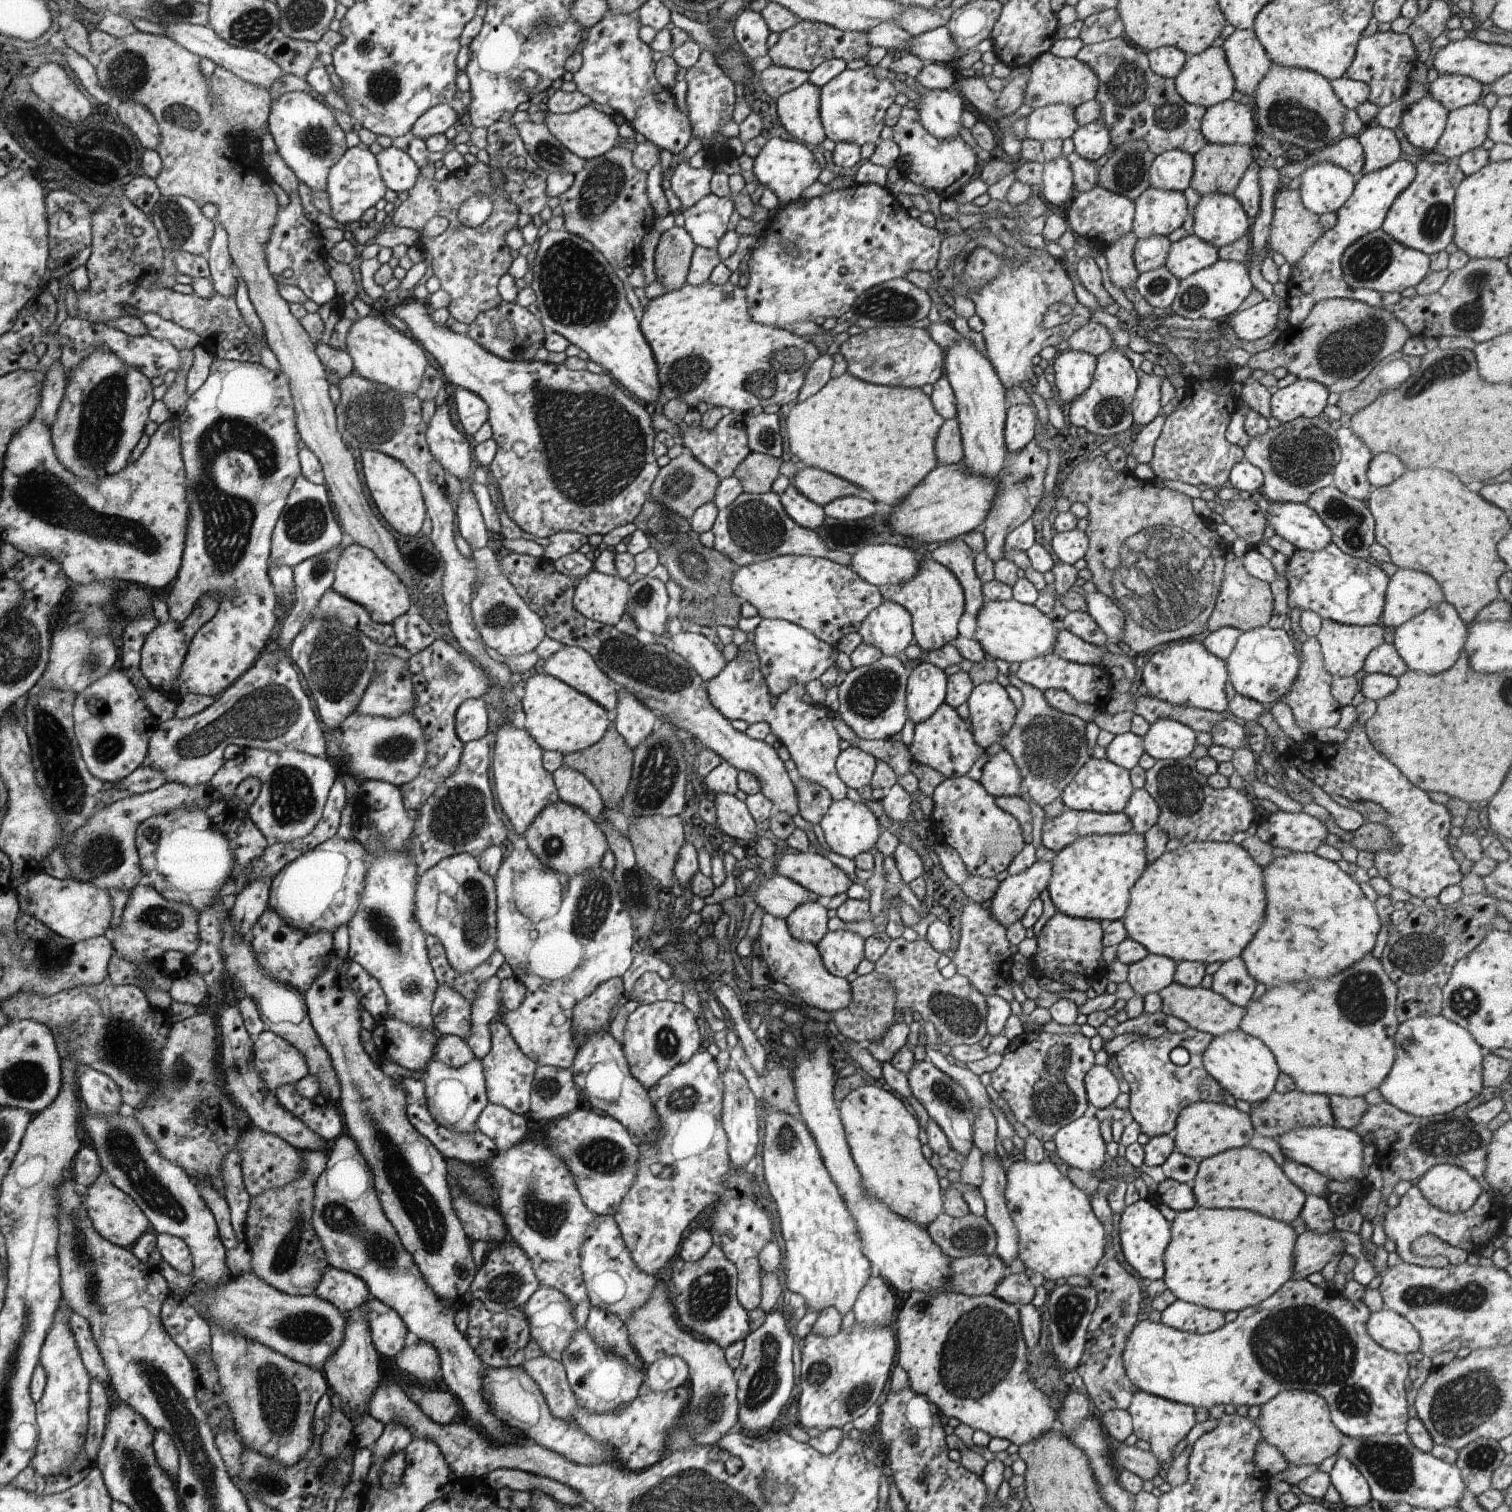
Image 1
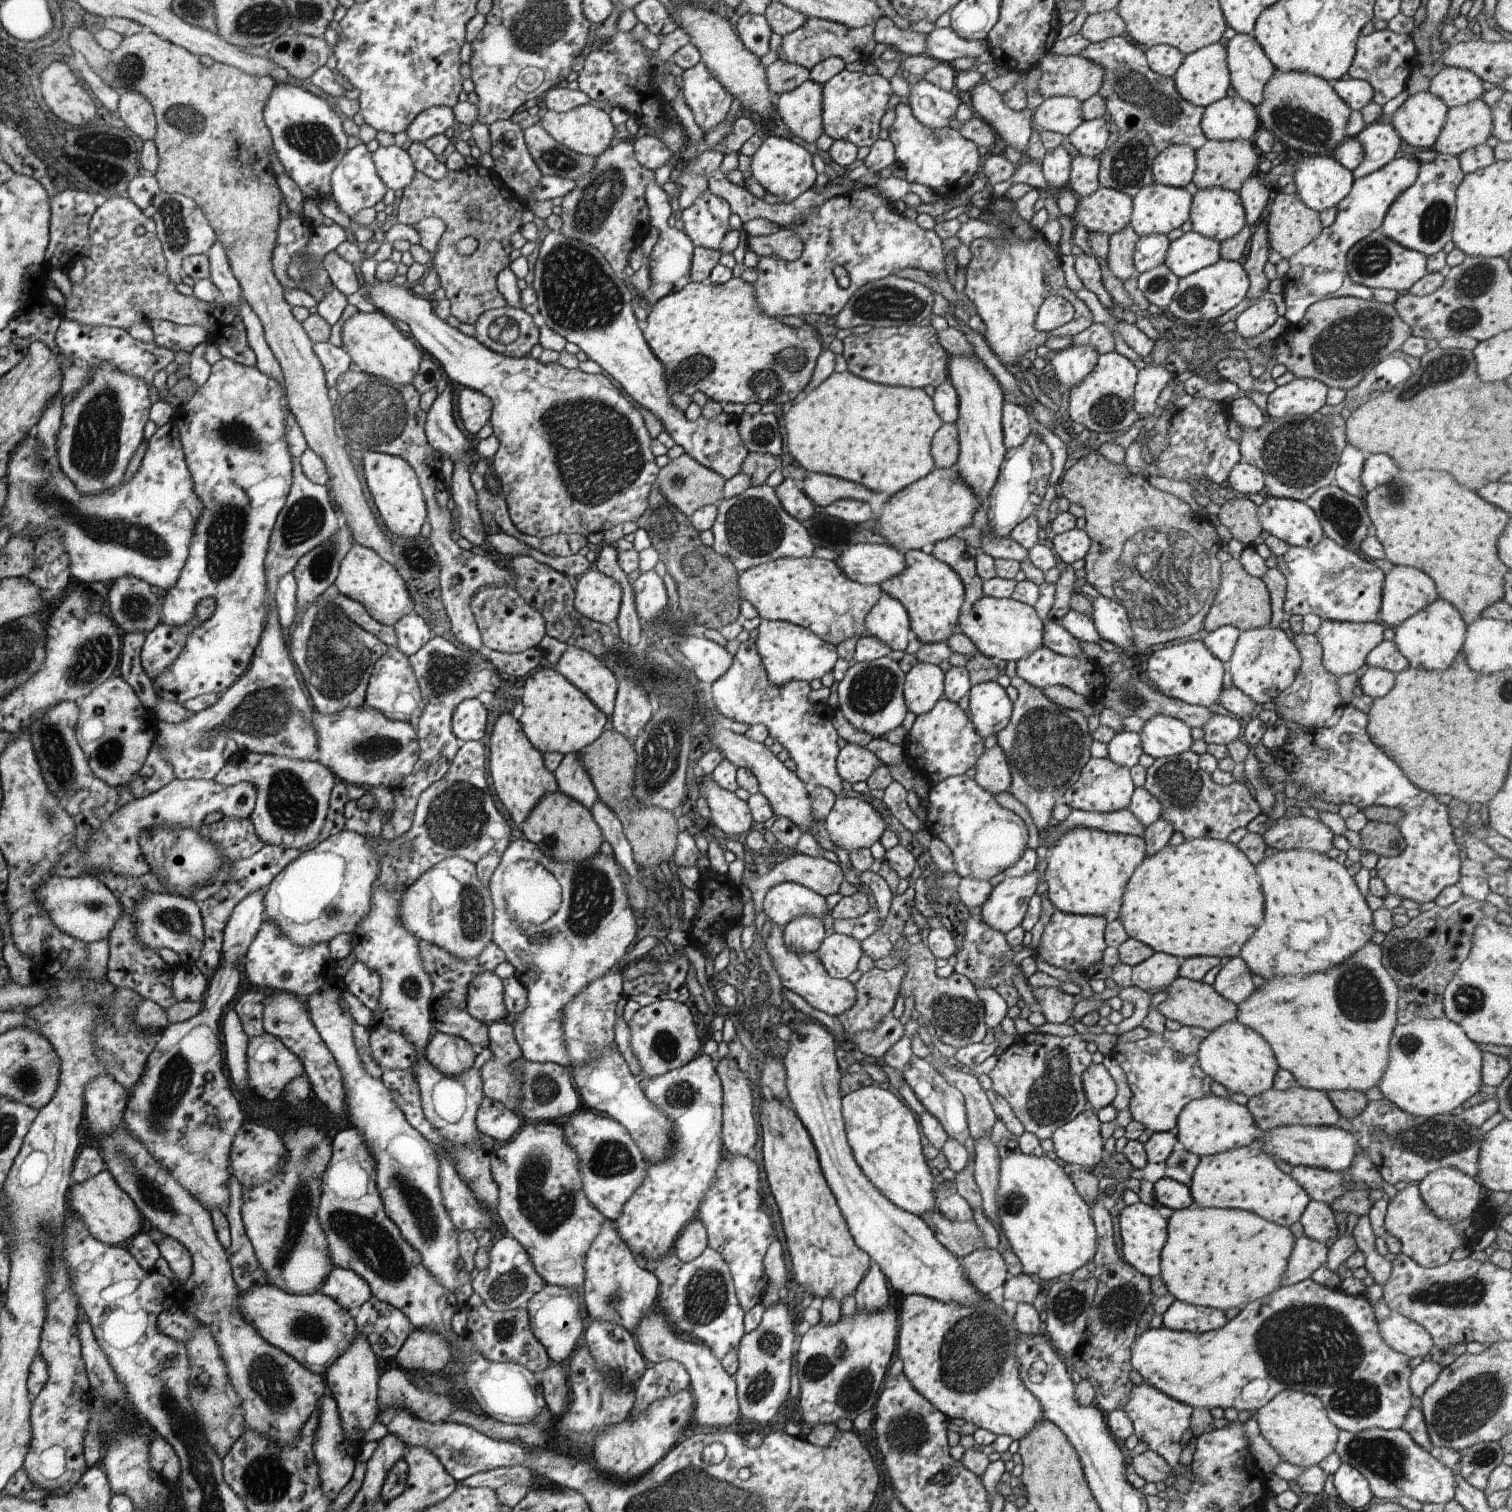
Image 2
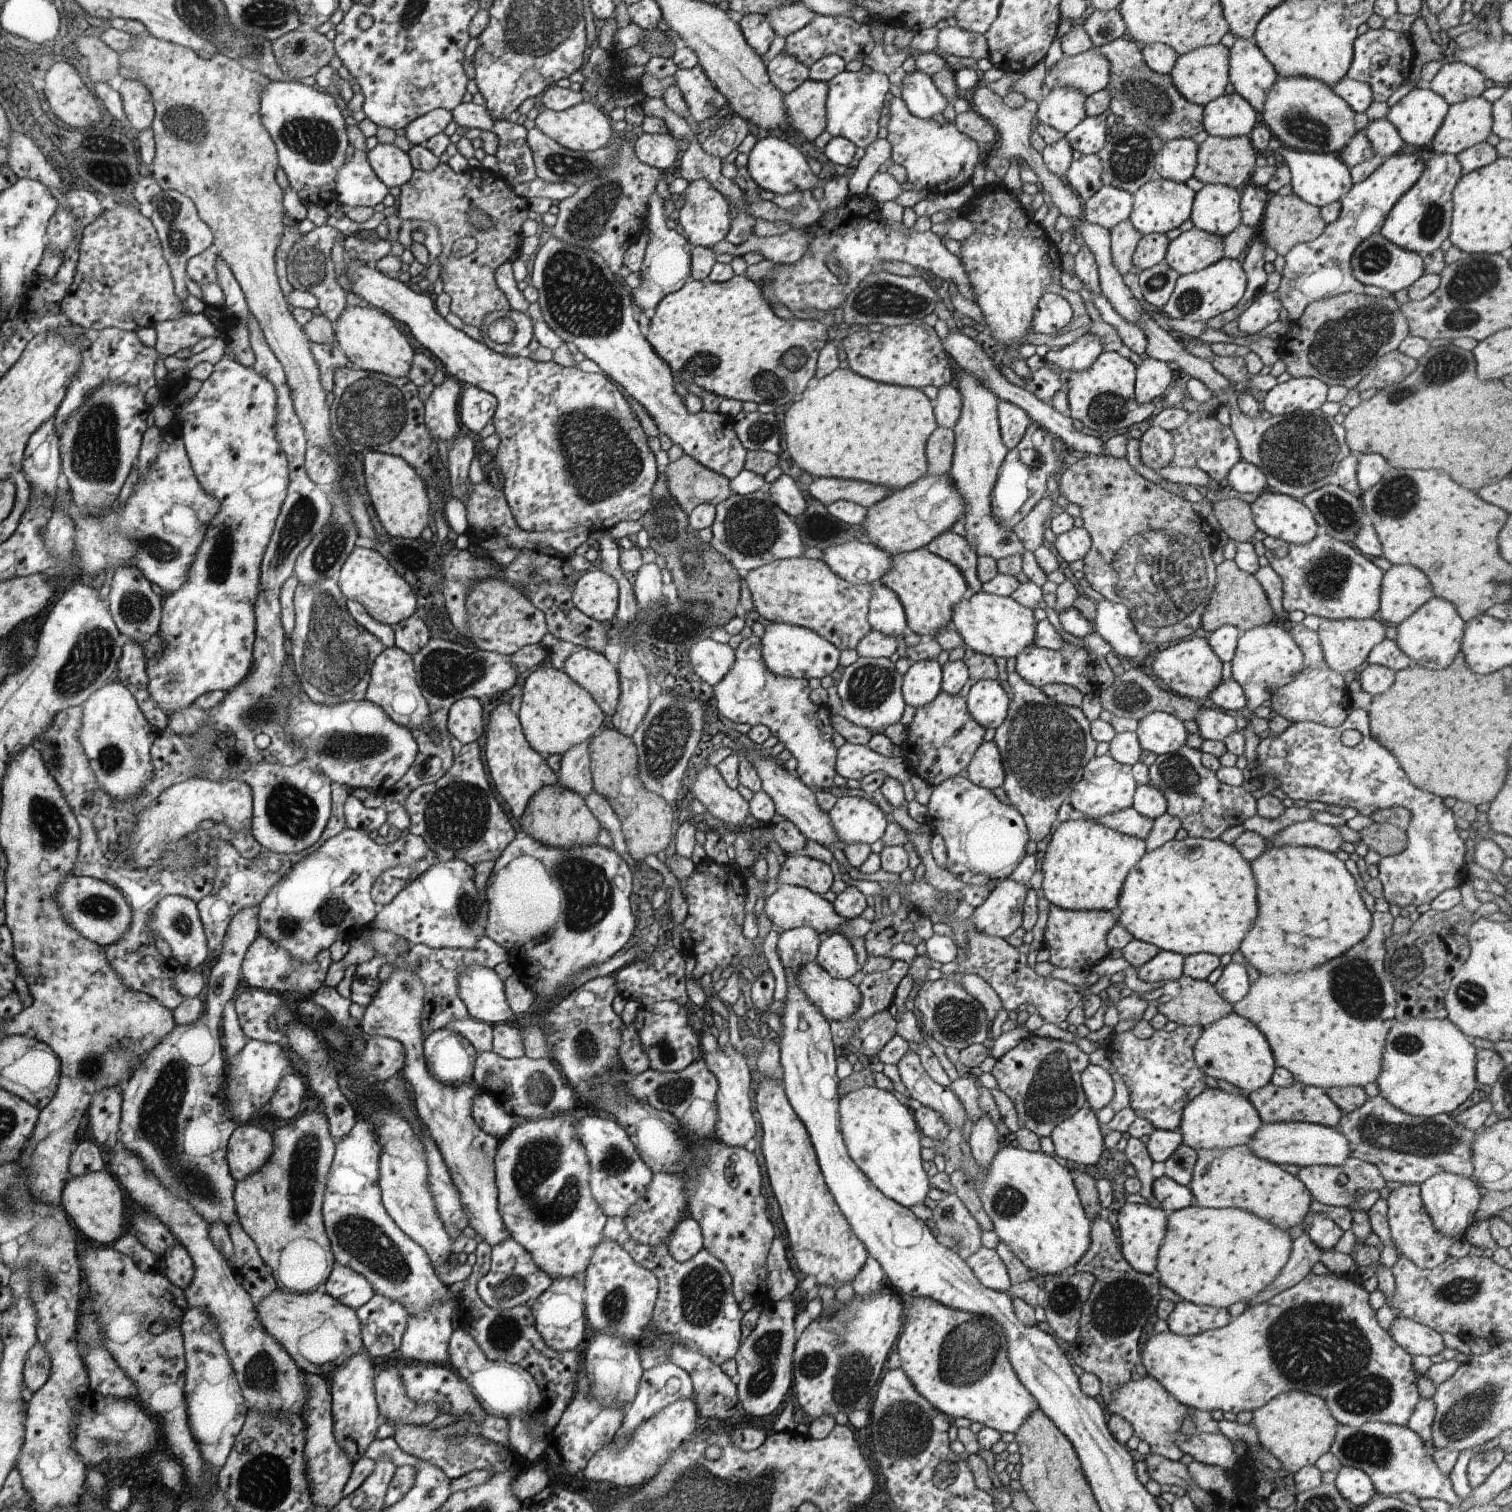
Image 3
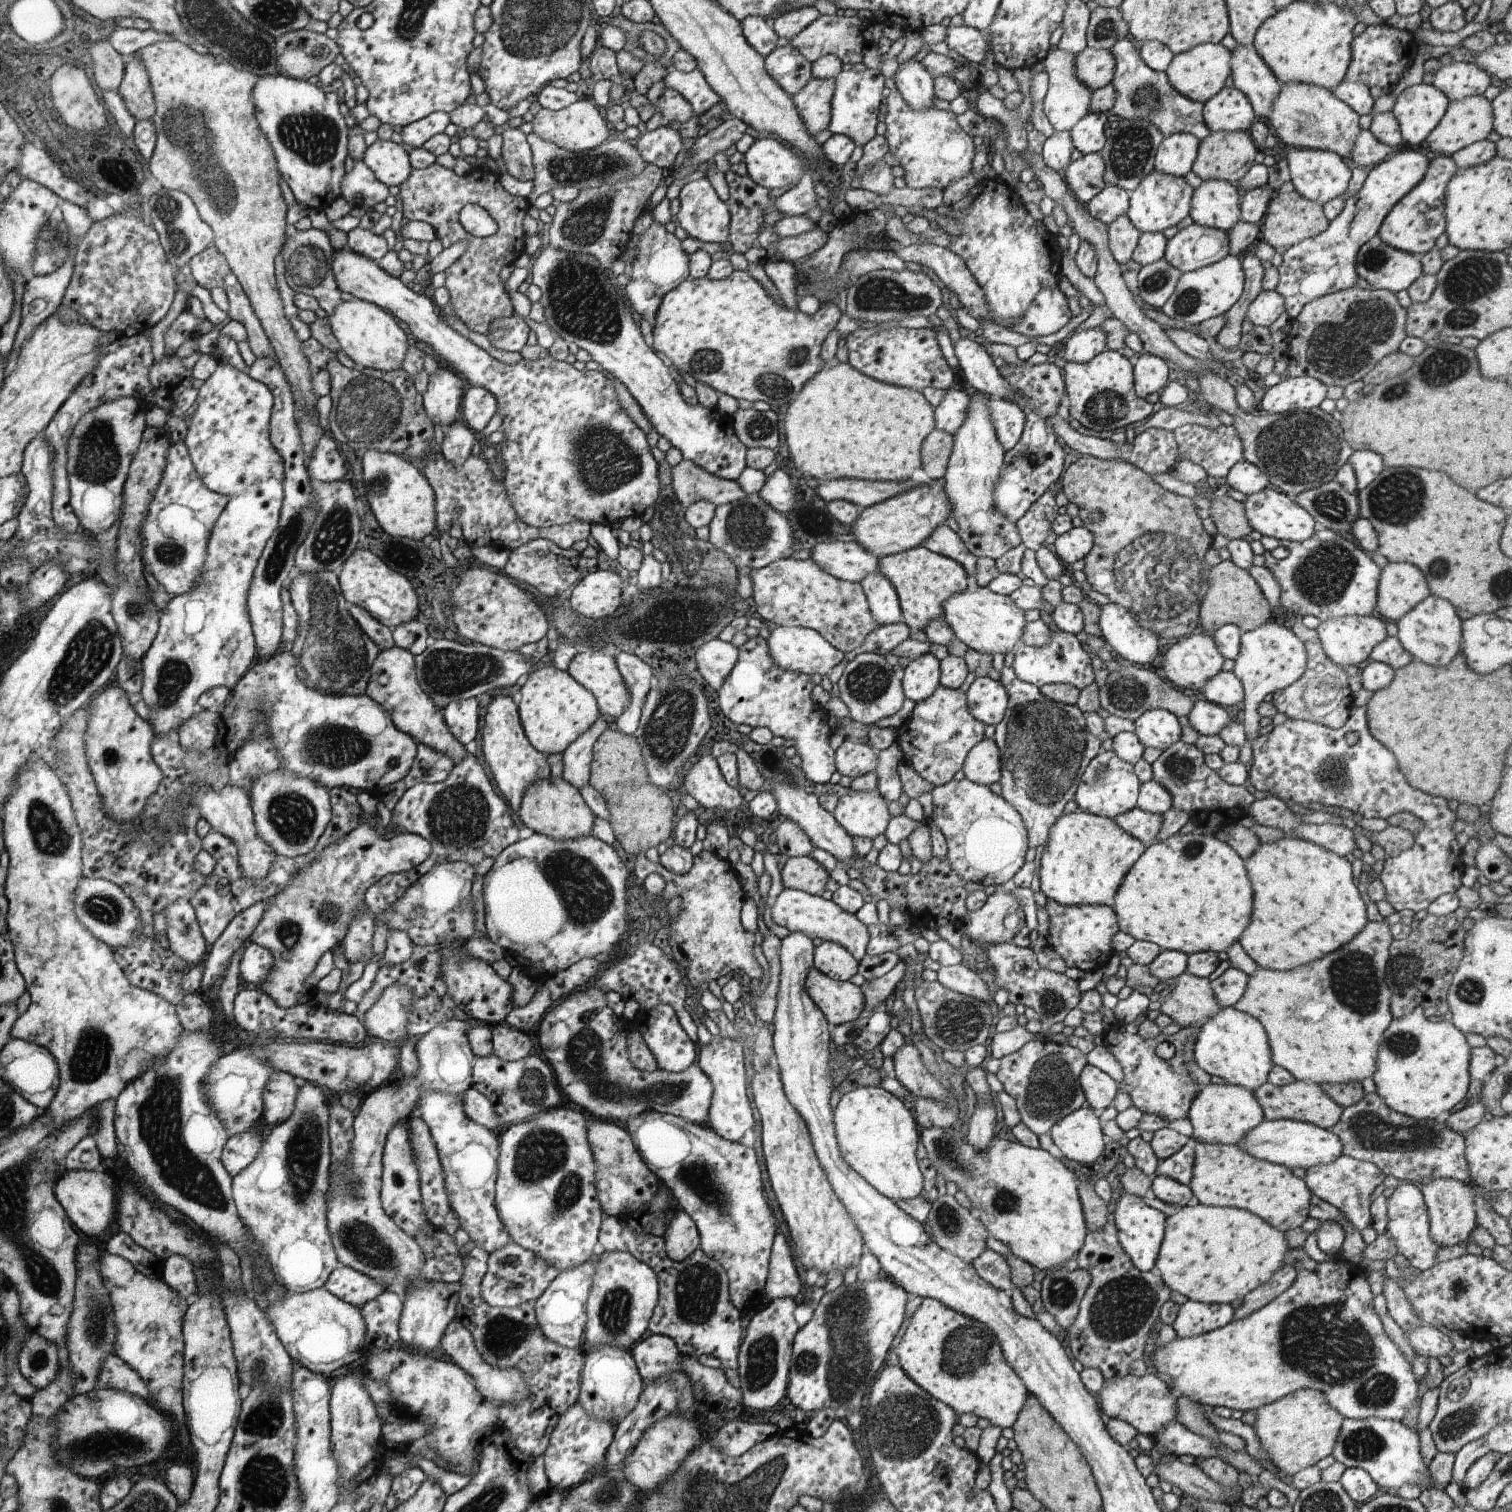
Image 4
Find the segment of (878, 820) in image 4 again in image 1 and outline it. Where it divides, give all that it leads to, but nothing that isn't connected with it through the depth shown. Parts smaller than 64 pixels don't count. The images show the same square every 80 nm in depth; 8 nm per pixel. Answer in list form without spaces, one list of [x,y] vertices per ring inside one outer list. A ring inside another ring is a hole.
[[[847,797],[834,801],[819,824],[822,826],[826,843],[832,852],[851,860],[868,852],[881,836],[881,826],[872,810],[866,804],[854,802]]]

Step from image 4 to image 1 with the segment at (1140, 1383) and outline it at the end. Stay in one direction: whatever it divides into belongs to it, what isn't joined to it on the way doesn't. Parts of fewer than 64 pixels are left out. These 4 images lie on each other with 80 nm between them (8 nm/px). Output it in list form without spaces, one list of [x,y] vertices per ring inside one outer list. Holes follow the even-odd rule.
[[[1134,1392],[1132,1402],[1128,1406],[1133,1423],[1133,1433],[1139,1440],[1144,1440],[1152,1447],[1153,1456],[1162,1461],[1172,1461],[1172,1454],[1177,1444],[1183,1440],[1197,1424],[1194,1406],[1172,1402],[1148,1392]]]

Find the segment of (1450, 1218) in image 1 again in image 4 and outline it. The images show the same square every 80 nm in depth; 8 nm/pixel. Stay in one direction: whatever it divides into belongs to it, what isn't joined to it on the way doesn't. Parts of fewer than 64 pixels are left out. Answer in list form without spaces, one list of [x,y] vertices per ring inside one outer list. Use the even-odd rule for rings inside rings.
[[[1414,1183],[1400,1184],[1392,1196],[1387,1199],[1388,1234],[1398,1248],[1398,1254],[1404,1256],[1413,1268],[1424,1271],[1436,1266],[1437,1251],[1440,1248],[1430,1235],[1429,1216],[1421,1190]]]

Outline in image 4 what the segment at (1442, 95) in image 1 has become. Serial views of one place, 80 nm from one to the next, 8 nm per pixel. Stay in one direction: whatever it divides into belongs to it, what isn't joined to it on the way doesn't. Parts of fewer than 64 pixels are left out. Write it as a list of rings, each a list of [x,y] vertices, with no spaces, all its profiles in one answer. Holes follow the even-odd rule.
[[[1452,62],[1437,70],[1432,85],[1450,102],[1474,95],[1483,95],[1492,77],[1474,63]]]

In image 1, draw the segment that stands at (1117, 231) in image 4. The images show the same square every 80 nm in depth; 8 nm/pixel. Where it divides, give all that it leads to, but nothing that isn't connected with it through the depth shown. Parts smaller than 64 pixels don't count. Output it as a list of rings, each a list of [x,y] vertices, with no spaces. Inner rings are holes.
[[[1130,231],[1124,238],[1116,240],[1104,251],[1108,262],[1109,280],[1114,286],[1122,290],[1134,286],[1139,278],[1140,273],[1133,260],[1136,242],[1136,236]]]

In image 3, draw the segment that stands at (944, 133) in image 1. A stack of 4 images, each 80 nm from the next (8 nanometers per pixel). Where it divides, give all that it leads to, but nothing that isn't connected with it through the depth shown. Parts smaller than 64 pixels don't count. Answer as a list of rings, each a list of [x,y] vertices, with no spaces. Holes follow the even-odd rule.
[[[920,70],[904,76],[900,94],[908,111],[922,120],[928,120],[936,114],[943,114],[946,107],[952,103],[948,96],[938,91],[931,77]]]

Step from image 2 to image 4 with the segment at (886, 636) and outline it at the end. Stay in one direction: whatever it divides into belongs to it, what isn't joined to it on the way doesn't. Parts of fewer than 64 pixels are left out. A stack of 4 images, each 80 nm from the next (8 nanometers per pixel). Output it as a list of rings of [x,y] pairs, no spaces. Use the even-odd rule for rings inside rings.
[[[872,572],[860,584],[866,594],[872,618],[879,627],[904,622],[898,594],[886,576]]]

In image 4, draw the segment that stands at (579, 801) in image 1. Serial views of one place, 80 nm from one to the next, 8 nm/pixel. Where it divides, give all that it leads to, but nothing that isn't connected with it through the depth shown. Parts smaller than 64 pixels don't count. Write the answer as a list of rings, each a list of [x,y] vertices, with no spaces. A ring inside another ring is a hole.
[[[601,715],[597,724],[588,733],[582,734],[563,754],[564,772],[562,772],[562,778],[578,790],[590,784],[593,747],[597,745],[598,738],[601,738],[607,729],[609,729],[608,720]]]

